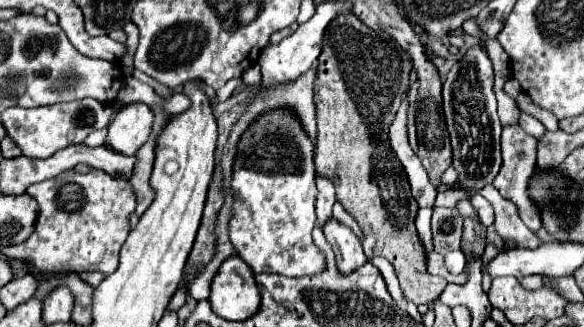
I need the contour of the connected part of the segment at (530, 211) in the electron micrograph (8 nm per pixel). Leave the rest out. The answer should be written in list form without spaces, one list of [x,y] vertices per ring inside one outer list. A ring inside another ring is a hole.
[[[507,125],[507,127],[503,127],[503,133],[501,133],[501,153],[503,153],[503,165],[501,165],[501,171],[497,173],[497,177],[493,179],[493,187],[501,193],[501,197],[505,197],[507,201],[511,201],[517,207],[521,221],[531,231],[537,231],[541,227],[541,211],[537,209],[537,205],[533,205],[533,201],[529,201],[529,195],[527,195],[529,177],[533,175],[533,169],[535,169],[537,139],[527,135],[519,125]]]

